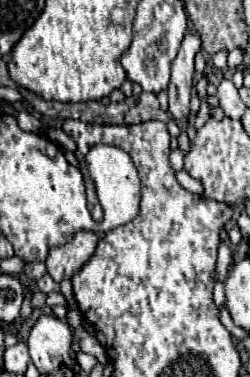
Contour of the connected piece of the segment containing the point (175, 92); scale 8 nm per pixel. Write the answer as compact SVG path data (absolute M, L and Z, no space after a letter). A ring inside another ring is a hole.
M198 31L186 33L176 59L172 61L172 75L168 85L168 103L170 115L176 121L186 123L190 115L190 95L194 83L194 57L200 51L200 35Z

